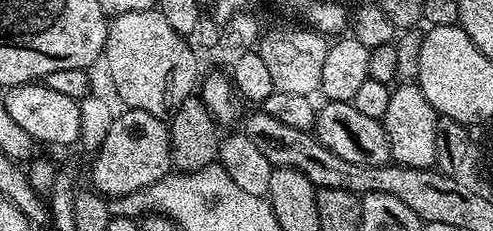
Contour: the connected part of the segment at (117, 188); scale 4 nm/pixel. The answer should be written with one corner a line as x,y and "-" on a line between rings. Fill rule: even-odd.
124,108
123,114
112,120
105,139
94,150
91,181
96,193
107,199
118,199
126,193
136,193
172,172
171,131
162,117
149,115
149,111

